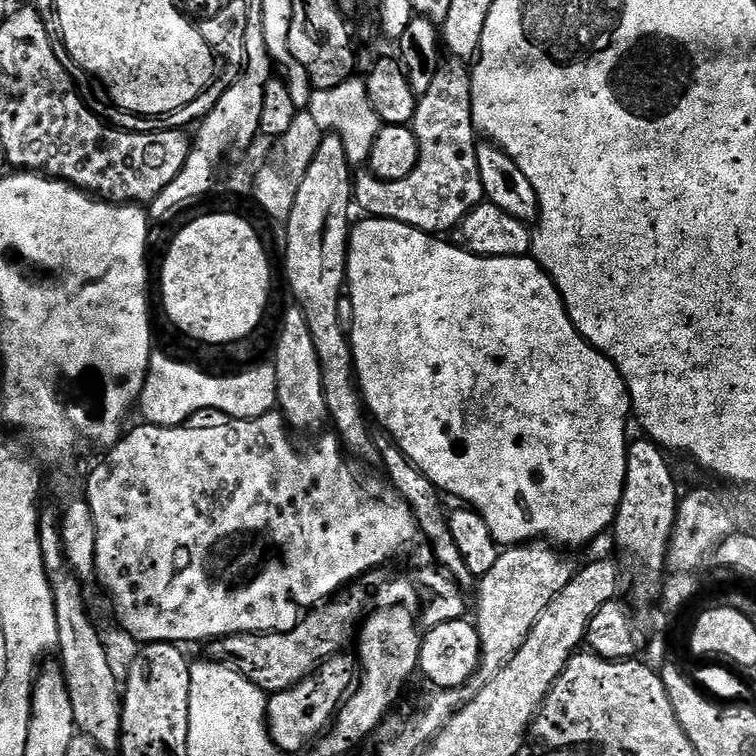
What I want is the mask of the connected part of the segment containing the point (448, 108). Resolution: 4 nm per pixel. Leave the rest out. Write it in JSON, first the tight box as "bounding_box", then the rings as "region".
{"bounding_box":[352,58,485,234],"region":[[[448,58],[441,63],[440,69],[434,74],[434,82],[430,82],[430,90],[417,99],[416,116],[410,127],[416,133],[420,147],[418,166],[414,166],[412,173],[401,180],[383,180],[371,170],[357,171],[352,185],[354,204],[369,217],[397,220],[423,232],[444,234],[447,228],[455,224],[456,227],[463,225],[466,214],[474,211],[485,199],[482,178],[478,174],[478,133],[476,123],[472,121],[472,73],[463,59]]]}

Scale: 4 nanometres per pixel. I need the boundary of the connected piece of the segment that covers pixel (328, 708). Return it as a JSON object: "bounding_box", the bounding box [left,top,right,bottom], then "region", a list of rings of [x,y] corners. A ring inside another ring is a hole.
{"bounding_box":[268,654,358,754],"region":[[[348,654],[333,656],[298,686],[271,693],[268,697],[268,732],[285,754],[300,752],[311,745],[336,719],[341,704],[349,699],[358,680],[358,668]]]}

